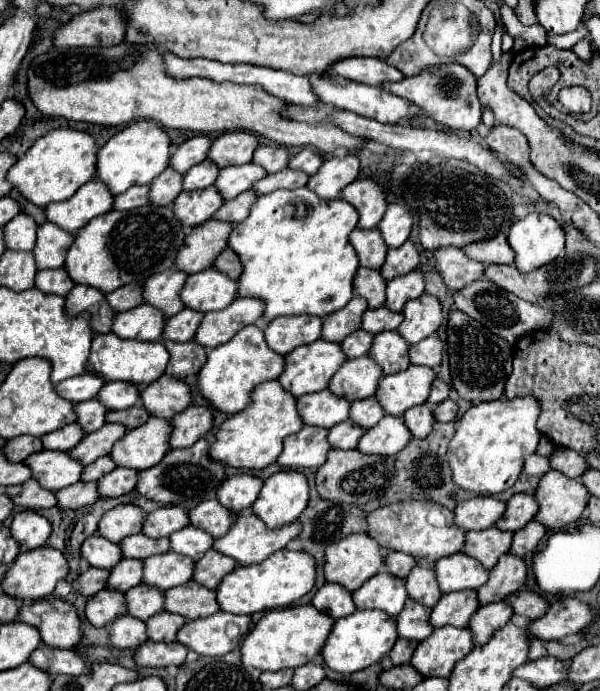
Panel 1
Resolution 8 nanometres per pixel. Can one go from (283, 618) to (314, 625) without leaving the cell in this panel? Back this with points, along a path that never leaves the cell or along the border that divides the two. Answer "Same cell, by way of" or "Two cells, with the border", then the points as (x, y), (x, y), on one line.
Same cell, by way of (310, 620)

